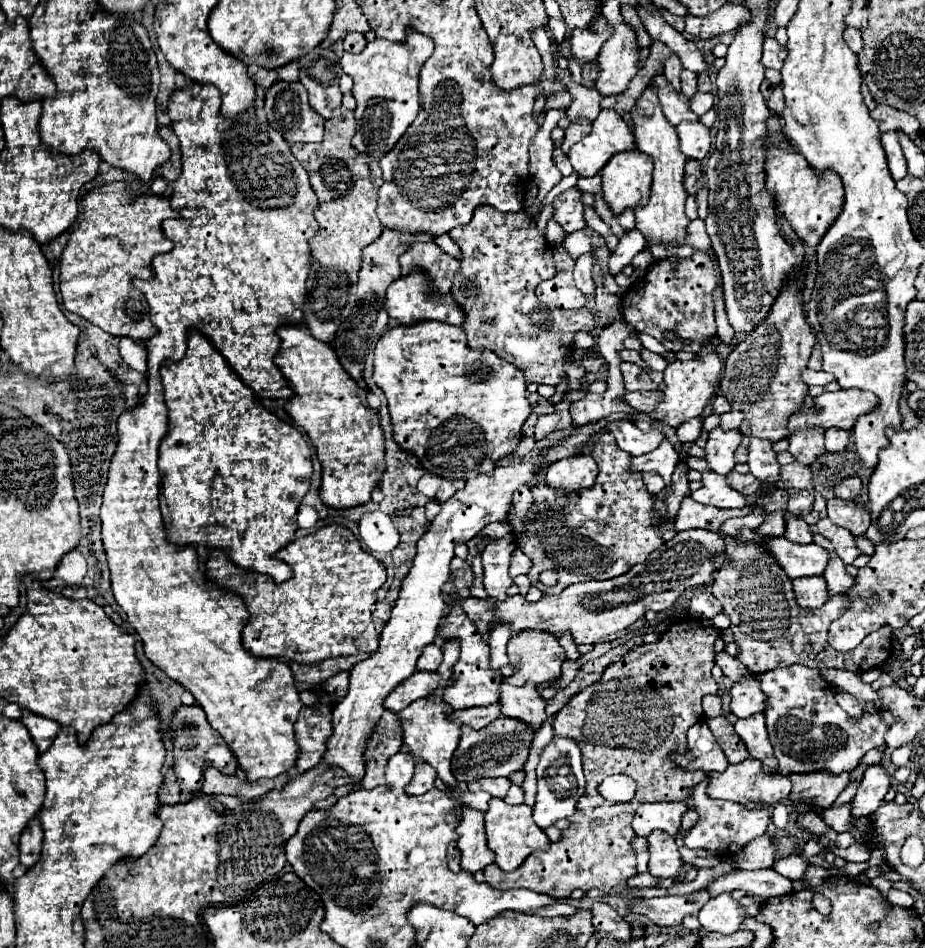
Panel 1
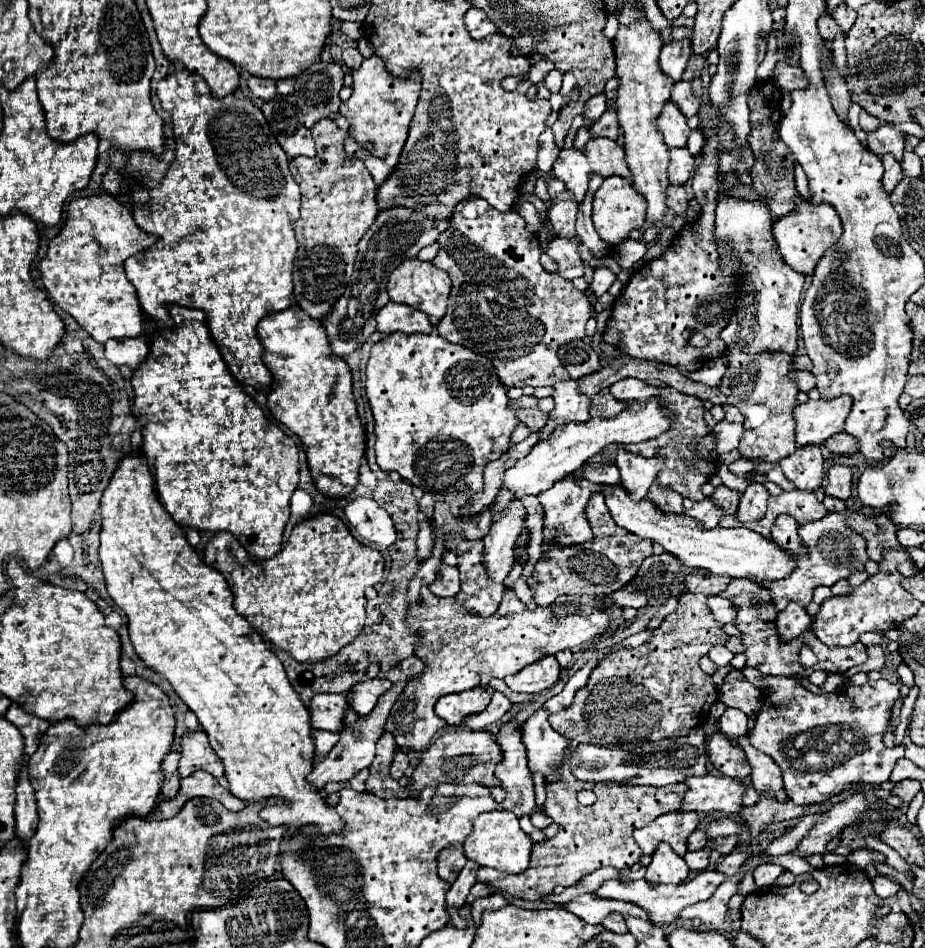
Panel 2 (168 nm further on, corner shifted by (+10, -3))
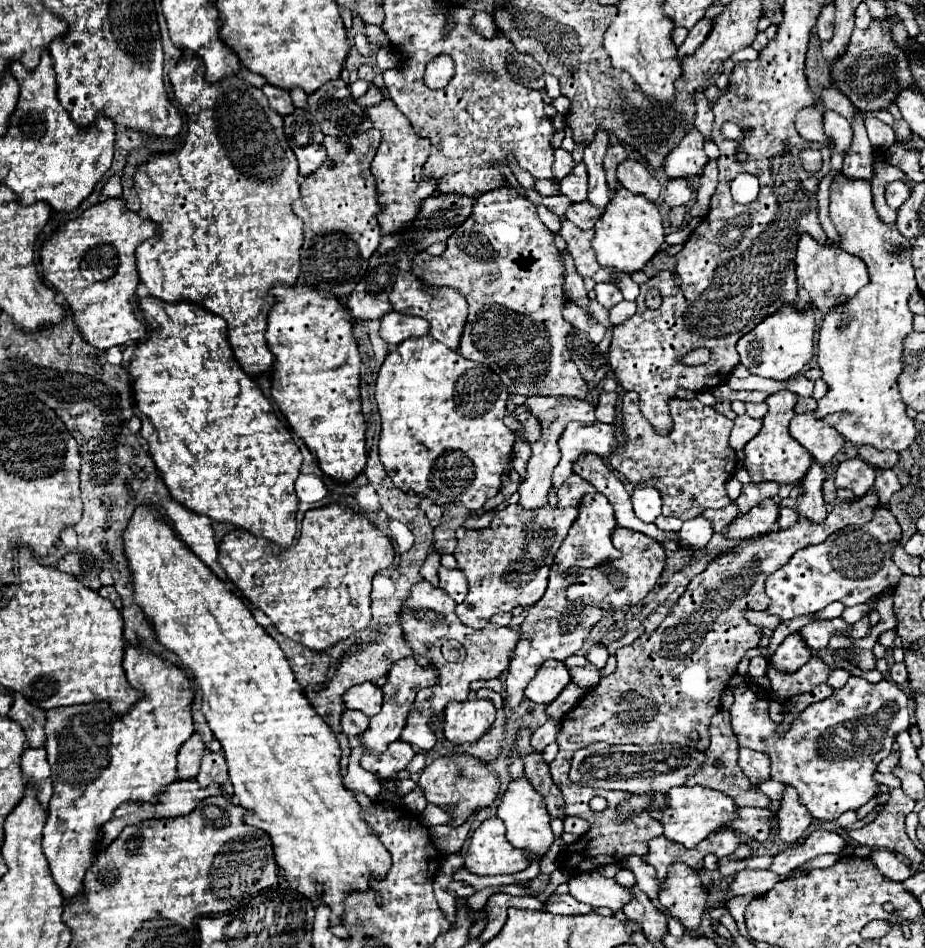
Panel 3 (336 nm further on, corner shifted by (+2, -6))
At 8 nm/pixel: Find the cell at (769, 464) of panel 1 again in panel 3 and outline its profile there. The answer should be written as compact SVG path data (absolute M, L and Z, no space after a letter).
M765 499L745 515L737 517L729 527L727 527L727 537L731 539L747 539L753 535L765 535L771 531L779 517L779 505L775 499Z

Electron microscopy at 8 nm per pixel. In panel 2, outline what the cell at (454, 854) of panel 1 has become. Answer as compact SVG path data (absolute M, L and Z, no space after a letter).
M449 844L447 848L443 848L439 852L439 858L437 858L437 864L439 864L439 876L453 884L455 878L459 876L463 864L465 864L465 854L463 854L463 848L461 844Z

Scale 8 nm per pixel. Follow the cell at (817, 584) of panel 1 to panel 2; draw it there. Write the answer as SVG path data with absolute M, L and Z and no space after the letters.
M789 604L783 612L777 614L777 632L781 642L791 642L801 636L811 626L811 616L799 604Z

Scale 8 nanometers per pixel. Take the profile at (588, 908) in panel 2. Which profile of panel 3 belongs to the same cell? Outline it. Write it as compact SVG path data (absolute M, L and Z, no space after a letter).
M553 893L549 897L549 903L547 903L547 911L549 913L557 913L557 915L585 915L585 913L593 913L595 909L585 905L585 903L579 903L577 899L573 899L569 893L567 895L557 895Z

